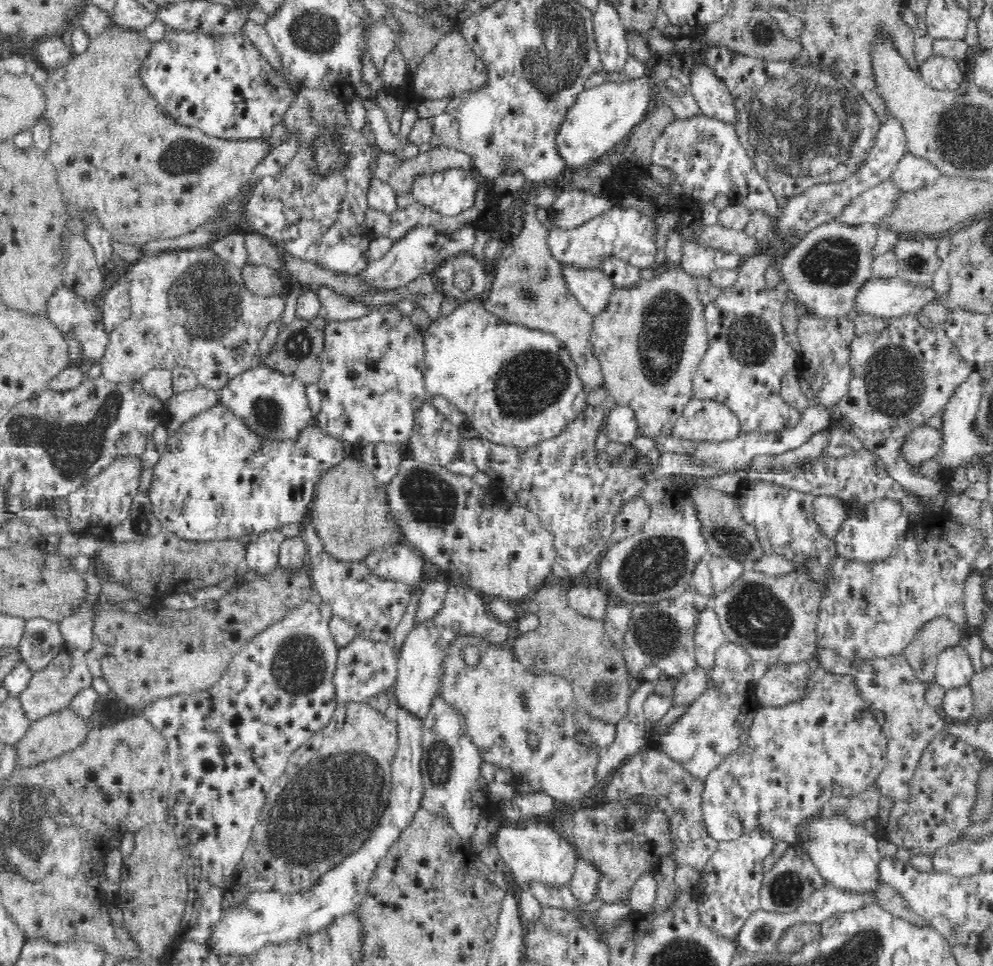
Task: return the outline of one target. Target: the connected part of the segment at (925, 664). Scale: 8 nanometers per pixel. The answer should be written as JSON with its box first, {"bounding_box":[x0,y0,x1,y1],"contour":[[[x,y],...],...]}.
{"bounding_box":[903,618,970,684],"contour":[[[936,618],[923,627],[903,652],[915,668],[916,675],[928,684],[934,681],[939,654],[946,647],[958,644],[969,633],[970,627],[956,627],[948,620]]]}

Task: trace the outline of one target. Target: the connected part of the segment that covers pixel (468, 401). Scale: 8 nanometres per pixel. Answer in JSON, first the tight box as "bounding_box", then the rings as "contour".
{"bounding_box":[422,300,590,447],"contour":[[[480,300],[459,303],[449,315],[441,314],[422,335],[423,344],[425,345],[425,358],[423,362],[424,382],[427,387],[428,396],[431,394],[446,396],[461,412],[464,420],[464,426],[462,427],[472,430],[478,437],[506,447],[531,447],[532,444],[539,443],[540,440],[560,435],[578,418],[584,418],[590,409],[585,402],[585,394],[581,391],[581,384],[576,376],[574,363],[570,360],[564,345],[554,335],[499,318],[495,312],[488,311],[485,303]]]}

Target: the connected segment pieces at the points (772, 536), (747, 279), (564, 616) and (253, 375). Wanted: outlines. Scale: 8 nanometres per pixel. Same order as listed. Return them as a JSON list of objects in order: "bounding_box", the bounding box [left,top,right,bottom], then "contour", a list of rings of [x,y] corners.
[{"bounding_box":[734,477,839,598],"contour":[[[755,477],[750,481],[745,480],[735,492],[734,498],[743,520],[756,528],[758,542],[764,554],[784,555],[796,570],[819,586],[817,595],[821,593],[821,598],[826,597],[830,584],[836,580],[832,572],[839,555],[835,539],[824,535],[816,523],[814,496],[786,489],[769,481],[760,481]]]},{"bounding_box":[692,243,801,433],"contour":[[[768,243],[761,249],[761,252],[757,256],[747,257],[743,259],[743,262],[740,262],[739,266],[736,268],[739,272],[735,283],[731,285],[729,288],[724,288],[722,293],[716,298],[716,300],[709,301],[705,299],[703,304],[703,317],[706,321],[706,326],[708,329],[708,350],[700,362],[700,366],[696,369],[695,374],[693,375],[693,383],[692,383],[692,392],[694,398],[700,399],[716,399],[728,406],[728,408],[734,411],[734,414],[738,417],[738,420],[741,424],[742,432],[749,432],[749,431],[760,431],[763,432],[771,432],[771,433],[778,433],[779,431],[785,431],[786,429],[794,428],[801,417],[801,411],[794,406],[789,405],[788,403],[782,400],[781,394],[779,391],[781,390],[781,382],[784,380],[785,377],[788,377],[788,370],[795,370],[797,364],[797,354],[794,356],[790,356],[790,352],[793,350],[788,350],[790,347],[789,344],[786,344],[786,334],[784,330],[782,330],[782,320],[780,319],[780,315],[782,314],[782,308],[784,308],[784,304],[788,302],[792,297],[791,293],[791,286],[788,283],[788,280],[781,277],[780,282],[774,288],[766,288],[766,280],[764,279],[765,270],[770,264],[775,264],[777,261],[777,257],[779,255],[775,255],[773,251],[771,251],[771,245]]]},{"bounding_box":[513,588,635,723],"contour":[[[542,588],[535,598],[539,605],[539,628],[514,640],[513,656],[533,675],[556,675],[571,683],[577,703],[592,717],[616,723],[627,713],[635,678],[623,652],[609,640],[602,621],[578,612],[562,588]]]},{"bounding_box":[220,366,313,437],"contour":[[[250,366],[244,369],[223,388],[220,398],[236,415],[244,417],[250,427],[269,437],[295,435],[313,417],[306,397],[306,385],[293,375],[269,368]]]}]

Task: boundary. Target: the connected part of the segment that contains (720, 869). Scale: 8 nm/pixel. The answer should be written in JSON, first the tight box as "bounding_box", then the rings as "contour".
{"bounding_box":[691,826,775,940],"contour":[[[758,826],[736,840],[719,842],[717,851],[704,863],[698,884],[691,892],[694,892],[700,922],[718,936],[734,940],[742,923],[760,907],[759,888],[764,858],[770,854],[775,841],[768,829]]]}

